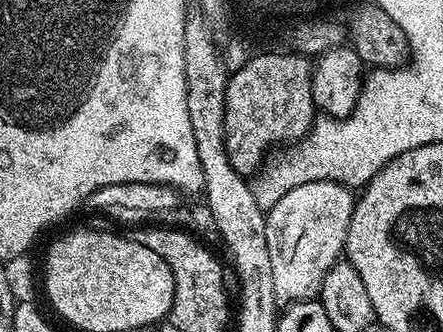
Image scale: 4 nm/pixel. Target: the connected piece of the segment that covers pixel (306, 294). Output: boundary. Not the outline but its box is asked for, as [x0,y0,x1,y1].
[266,180,356,301]

